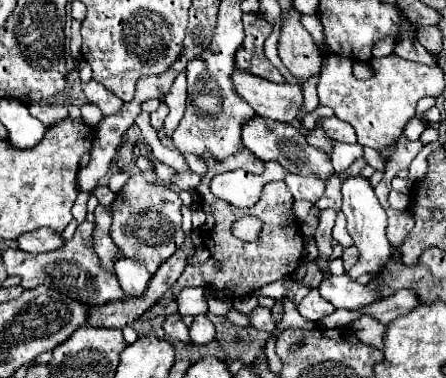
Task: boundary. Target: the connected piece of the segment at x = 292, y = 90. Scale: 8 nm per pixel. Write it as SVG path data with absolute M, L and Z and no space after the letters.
M233 73L233 83L237 93L255 109L255 113L291 123L299 109L303 107L303 91L299 85L283 83L275 85L263 81L261 77L251 77L251 73Z

